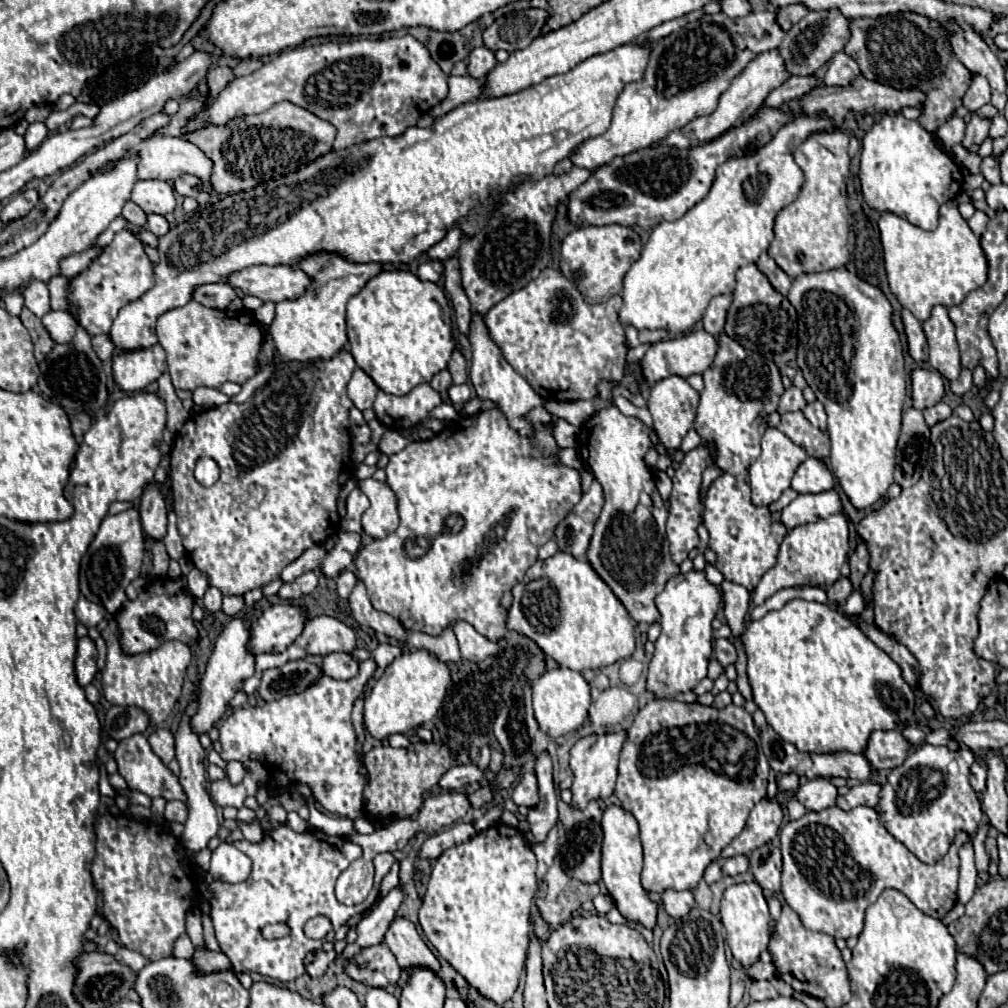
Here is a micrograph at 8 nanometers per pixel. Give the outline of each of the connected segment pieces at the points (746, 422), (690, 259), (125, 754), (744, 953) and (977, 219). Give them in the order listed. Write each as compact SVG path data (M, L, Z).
M720 333L716 341L716 359L712 367L702 373L704 391L700 393L694 429L701 438L701 444L708 443L710 439L716 443L718 449L714 451L714 463L724 471L724 475L718 477L708 489L704 525L710 531L708 547L718 555L716 569L726 581L754 591L762 575L776 565L778 547L788 533L780 521L778 525L772 523L766 507L754 507L750 503L748 485L748 467L760 453L760 439L766 425L764 417L776 411L784 387L778 367L772 361L744 349L734 339L726 337L726 333Z
M806 115L794 117L794 121L784 125L768 145L722 163L716 171L716 181L710 193L700 203L696 203L682 219L674 223L662 221L660 225L656 225L648 243L644 245L640 259L630 267L630 271L624 277L624 289L622 289L624 303L618 311L618 319L622 321L622 325L634 325L638 331L666 329L668 333L684 335L702 319L702 313L706 311L706 305L714 295L732 293L740 261L746 261L746 265L754 263L758 255L768 249L770 241L774 239L772 225L776 213L796 199L804 183L804 175L792 157L794 147L800 145L810 133L830 127L832 123L826 117L820 119Z
M134 735L128 739L122 739L118 743L118 749L114 751L114 759L118 763L118 773L126 779L130 789L142 791L148 797L164 797L166 801L170 799L178 799L182 803L186 803L186 793L182 793L182 785L178 781L178 777L166 767L162 765L160 757L150 749L150 743L144 735Z
M756 881L730 885L722 895L720 917L726 927L726 943L734 959L740 961L742 967L750 967L752 963L756 963L760 953L768 947L770 941L770 913L760 885Z
M976 211L976 213L972 215L972 219L968 219L968 225L970 225L970 229L972 229L976 235L982 235L982 231L986 229L986 223L988 223L988 217L986 217L986 213L982 213L982 211Z

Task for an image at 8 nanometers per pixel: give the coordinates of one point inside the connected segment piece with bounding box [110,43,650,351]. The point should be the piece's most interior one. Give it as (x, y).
(387, 201)

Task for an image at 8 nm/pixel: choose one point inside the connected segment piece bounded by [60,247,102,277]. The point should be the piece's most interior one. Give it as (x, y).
(71, 266)

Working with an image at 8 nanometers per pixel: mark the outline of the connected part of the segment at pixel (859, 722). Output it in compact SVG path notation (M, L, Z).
M792 599L782 609L766 613L762 619L746 621L740 637L748 659L748 679L756 705L766 715L768 725L800 751L862 753L872 731L900 729L914 717L916 697L902 679L900 667L876 647L848 617L828 605Z

